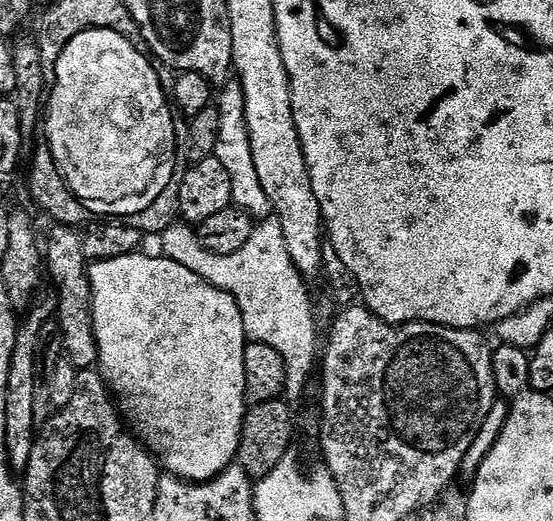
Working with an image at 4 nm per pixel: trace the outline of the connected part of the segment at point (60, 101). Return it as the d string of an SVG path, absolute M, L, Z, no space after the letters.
M108 26L77 34L54 57L55 76L53 72L49 99L45 104L45 144L51 149L55 164L70 186L71 193L76 200L89 206L92 213L99 209L99 200L115 200L143 188L139 182L139 152L145 152L145 156L151 160L159 144L157 136L163 136L161 132L165 132L163 128L167 128L167 124L177 124L168 93L167 96L163 93L163 84L155 73L156 65L152 57L143 52L138 52L134 42L126 40L115 26Z

